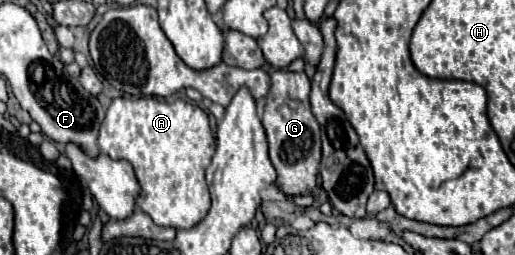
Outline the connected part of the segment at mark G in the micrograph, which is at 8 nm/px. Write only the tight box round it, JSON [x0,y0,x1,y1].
[262,69,320,195]

